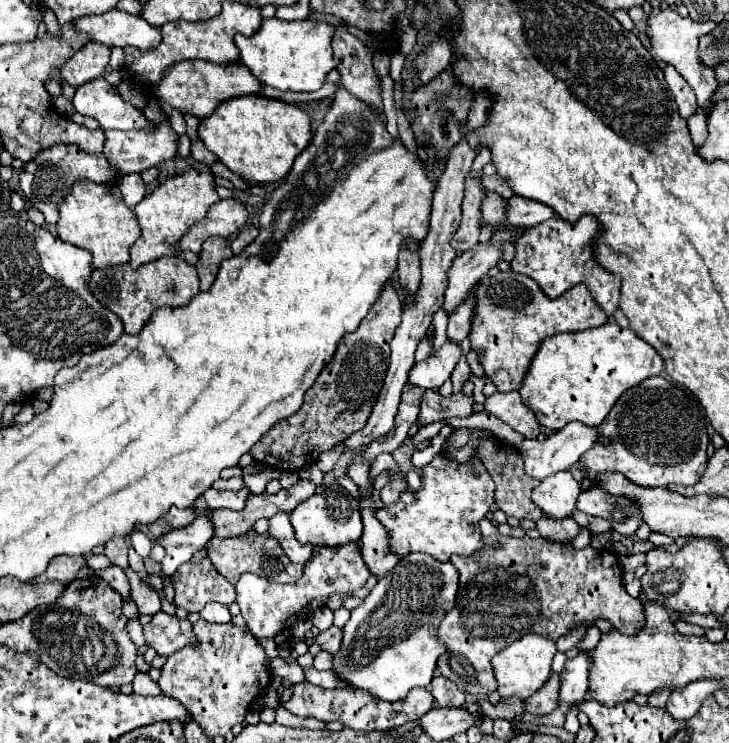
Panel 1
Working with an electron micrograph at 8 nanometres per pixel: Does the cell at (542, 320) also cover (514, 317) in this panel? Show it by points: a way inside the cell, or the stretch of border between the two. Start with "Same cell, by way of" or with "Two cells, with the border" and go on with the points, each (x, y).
Same cell, by way of (528, 323)

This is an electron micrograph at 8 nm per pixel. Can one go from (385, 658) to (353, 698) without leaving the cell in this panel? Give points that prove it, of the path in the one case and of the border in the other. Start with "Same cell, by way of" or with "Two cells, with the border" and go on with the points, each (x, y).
Two cells, with the border (353, 688), (365, 689), (384, 701), (399, 701), (416, 687), (427, 688)

